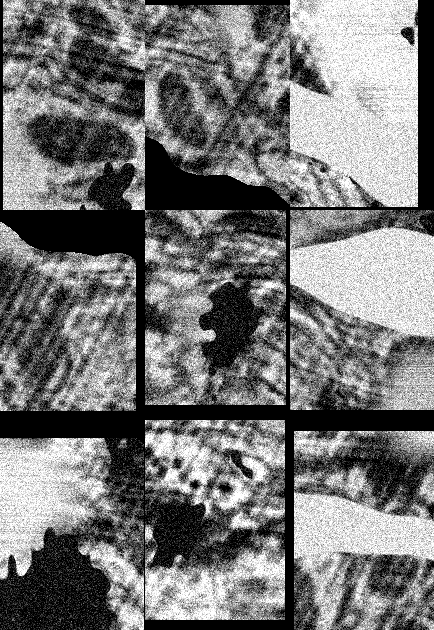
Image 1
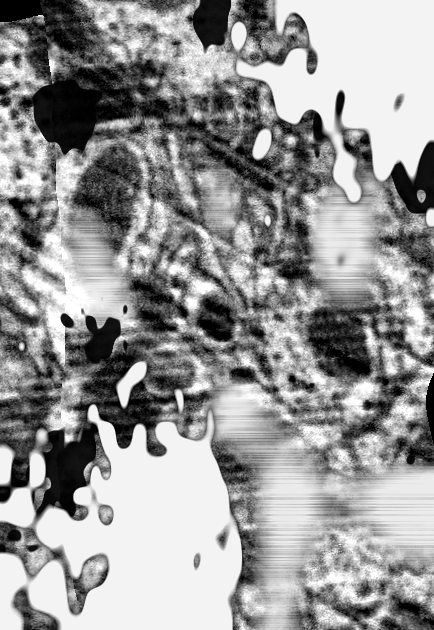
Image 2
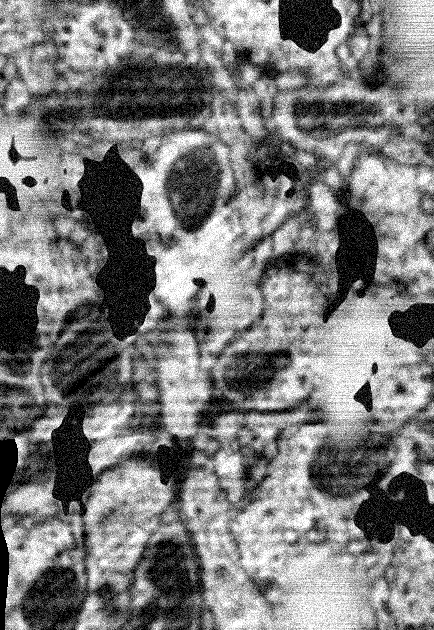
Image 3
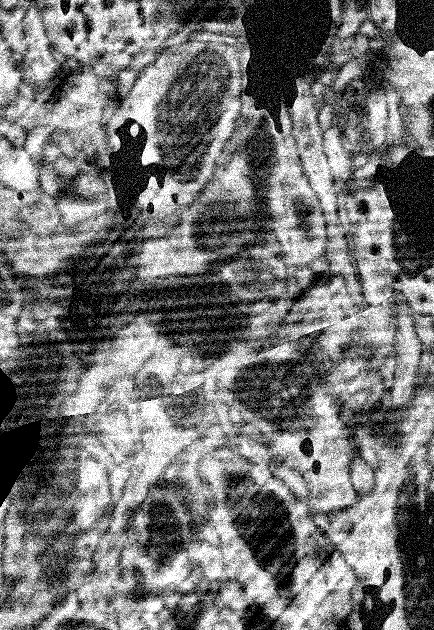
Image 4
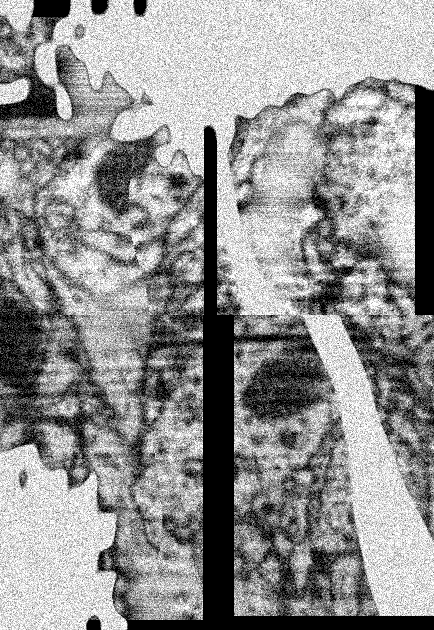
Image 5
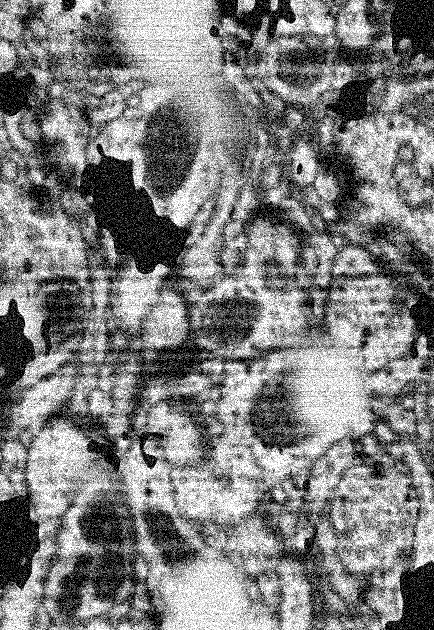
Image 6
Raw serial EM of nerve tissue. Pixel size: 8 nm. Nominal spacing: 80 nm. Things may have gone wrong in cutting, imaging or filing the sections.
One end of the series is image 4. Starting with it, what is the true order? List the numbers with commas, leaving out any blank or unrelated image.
4, 2, 1, 6, 3, 5

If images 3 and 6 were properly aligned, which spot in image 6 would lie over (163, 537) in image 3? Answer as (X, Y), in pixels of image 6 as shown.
(101, 486)

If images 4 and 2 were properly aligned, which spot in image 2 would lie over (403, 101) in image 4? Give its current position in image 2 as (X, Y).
(316, 194)

